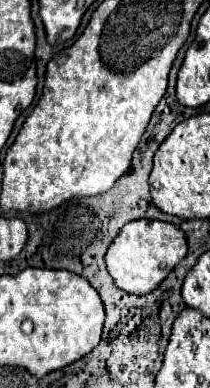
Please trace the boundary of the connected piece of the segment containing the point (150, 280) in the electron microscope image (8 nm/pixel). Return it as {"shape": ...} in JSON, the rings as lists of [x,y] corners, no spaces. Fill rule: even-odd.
{"shape":[[[133,220],[121,228],[113,244],[109,246],[105,260],[107,272],[115,280],[117,288],[127,294],[149,294],[155,290],[165,276],[185,258],[187,240],[181,228],[161,220]]]}

